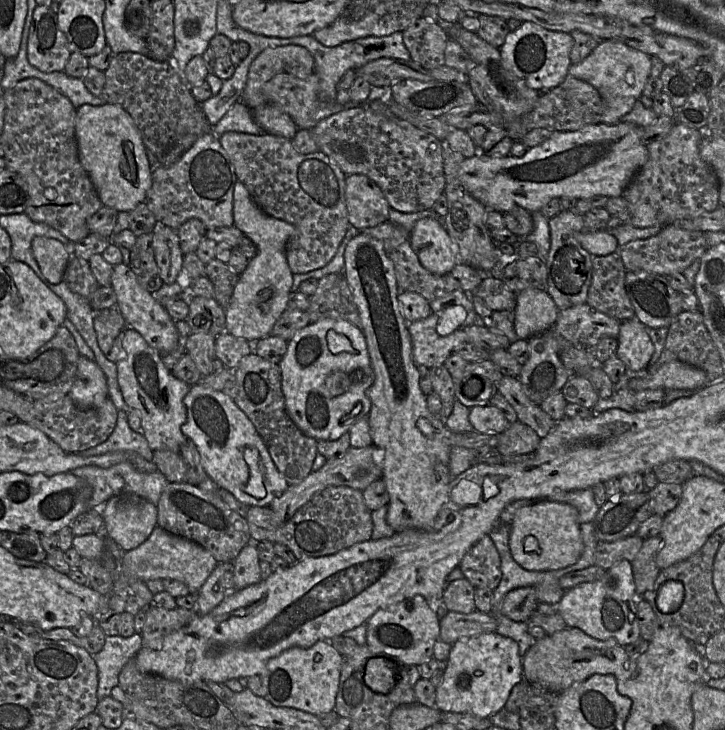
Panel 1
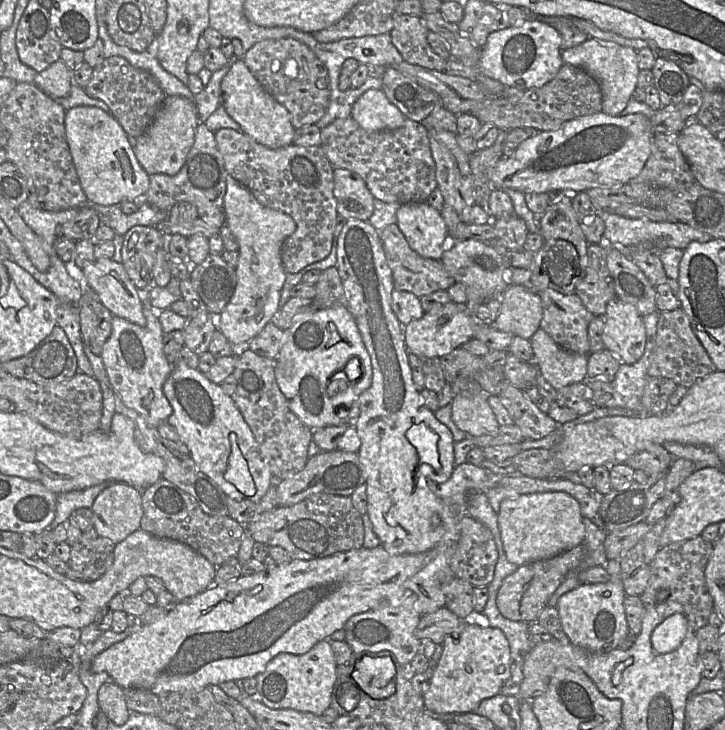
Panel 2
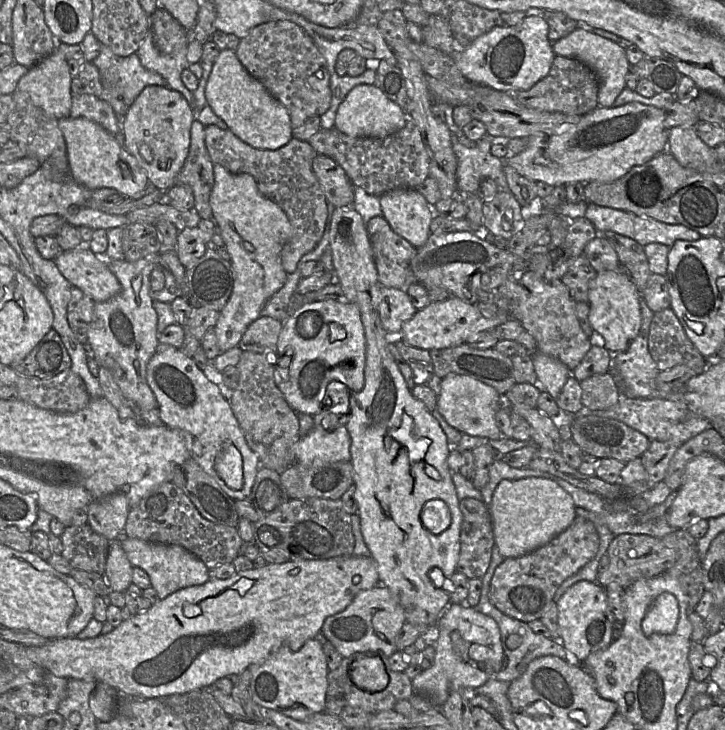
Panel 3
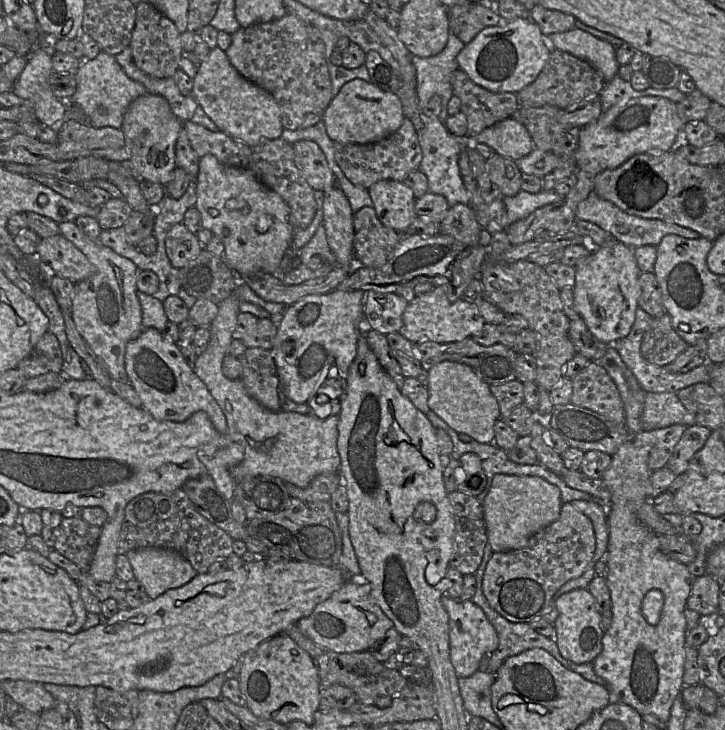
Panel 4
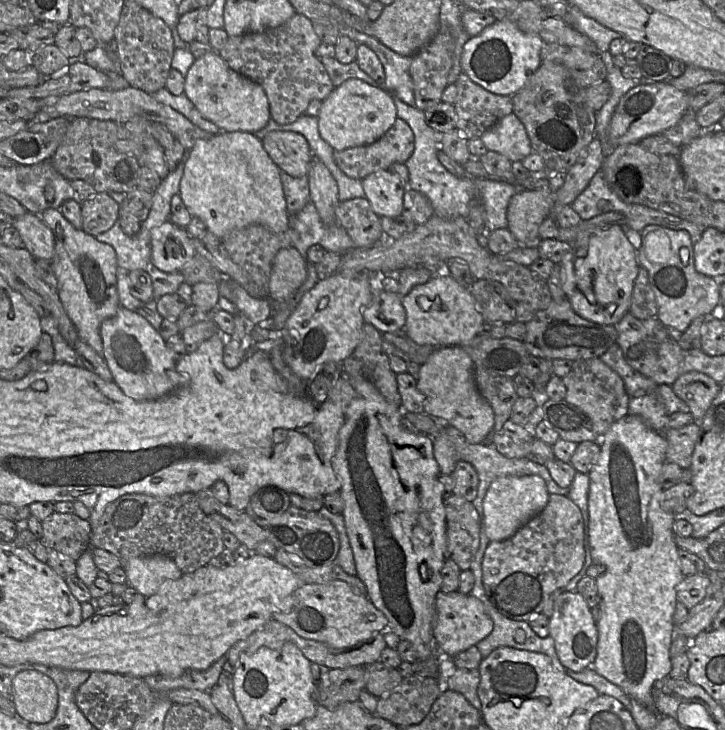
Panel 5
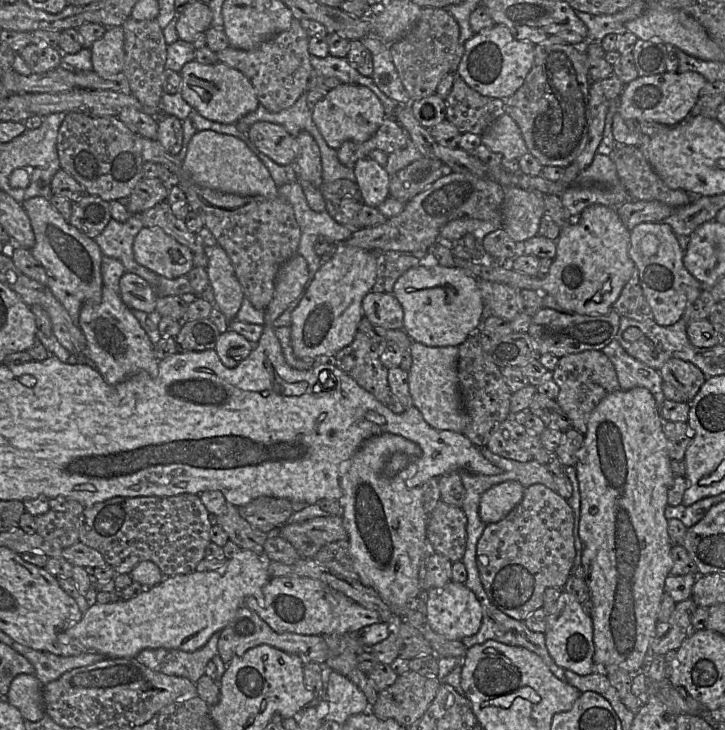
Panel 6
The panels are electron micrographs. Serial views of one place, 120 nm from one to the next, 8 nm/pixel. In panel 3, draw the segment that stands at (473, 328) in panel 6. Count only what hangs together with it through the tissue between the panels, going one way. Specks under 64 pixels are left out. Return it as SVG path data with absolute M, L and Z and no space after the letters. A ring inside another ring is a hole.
M451 296L450 298L431 302L421 310L417 310L415 315L403 324L401 333L397 335L408 345L425 350L439 350L466 343L472 335L488 331L504 323L511 315L508 310L499 311L499 315L494 318L486 318L474 304L463 301L462 299Z

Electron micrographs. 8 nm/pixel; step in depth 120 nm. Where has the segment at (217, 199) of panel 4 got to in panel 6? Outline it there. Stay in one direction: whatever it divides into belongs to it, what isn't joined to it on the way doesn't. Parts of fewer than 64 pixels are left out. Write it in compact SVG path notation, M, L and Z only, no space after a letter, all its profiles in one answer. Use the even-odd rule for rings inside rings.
M213 130L198 131L188 144L183 169L200 185L240 196L278 197L278 186L259 157L241 139Z

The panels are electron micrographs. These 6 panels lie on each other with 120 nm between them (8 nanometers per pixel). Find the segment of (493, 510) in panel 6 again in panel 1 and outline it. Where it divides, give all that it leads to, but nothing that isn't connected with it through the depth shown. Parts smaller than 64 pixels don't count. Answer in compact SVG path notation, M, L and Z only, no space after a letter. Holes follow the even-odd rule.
M548 500L519 508L510 525L509 547L513 559L526 570L555 571L573 565L584 548L577 509Z

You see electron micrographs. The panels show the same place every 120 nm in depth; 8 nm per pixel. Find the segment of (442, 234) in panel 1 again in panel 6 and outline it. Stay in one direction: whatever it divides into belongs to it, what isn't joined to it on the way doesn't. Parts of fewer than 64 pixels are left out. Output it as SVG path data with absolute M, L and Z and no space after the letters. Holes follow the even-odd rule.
M370 157L359 159L353 169L362 202L378 208L389 197L391 175L384 166Z

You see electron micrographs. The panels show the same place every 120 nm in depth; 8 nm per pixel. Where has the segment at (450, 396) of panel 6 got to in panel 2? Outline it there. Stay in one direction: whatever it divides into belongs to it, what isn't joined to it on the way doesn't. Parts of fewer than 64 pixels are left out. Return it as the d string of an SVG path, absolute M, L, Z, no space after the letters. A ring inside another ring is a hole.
M486 392L474 397L454 396L451 402L452 419L462 431L481 436L496 432L500 425L488 403Z

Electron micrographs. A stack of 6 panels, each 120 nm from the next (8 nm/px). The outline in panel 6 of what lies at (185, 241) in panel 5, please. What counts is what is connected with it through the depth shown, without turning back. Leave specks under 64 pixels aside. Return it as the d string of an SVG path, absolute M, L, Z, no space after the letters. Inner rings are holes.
M158 226L139 231L133 253L140 265L167 279L187 276L194 267L194 253Z

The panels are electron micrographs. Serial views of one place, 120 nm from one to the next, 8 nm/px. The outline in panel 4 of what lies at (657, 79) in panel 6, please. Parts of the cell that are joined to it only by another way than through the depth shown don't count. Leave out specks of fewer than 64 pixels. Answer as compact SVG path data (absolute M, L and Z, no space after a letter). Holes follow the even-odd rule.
M644 96L612 106L598 119L581 128L574 155L577 169L599 174L621 166L634 155L660 154L671 150L684 125L676 104L664 97Z

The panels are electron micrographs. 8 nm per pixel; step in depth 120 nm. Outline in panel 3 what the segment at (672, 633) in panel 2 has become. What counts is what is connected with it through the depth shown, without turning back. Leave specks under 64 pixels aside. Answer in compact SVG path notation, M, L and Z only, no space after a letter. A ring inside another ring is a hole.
M663 592L653 601L642 620L642 629L646 635L653 633L673 633L679 618L678 601L674 595Z

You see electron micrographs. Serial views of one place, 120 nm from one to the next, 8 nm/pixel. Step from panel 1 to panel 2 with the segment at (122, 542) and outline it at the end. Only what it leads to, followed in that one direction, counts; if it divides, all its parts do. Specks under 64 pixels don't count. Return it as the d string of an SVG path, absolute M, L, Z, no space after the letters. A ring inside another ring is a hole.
M113 483L97 496L91 510L96 532L117 544L140 530L142 493L125 483Z

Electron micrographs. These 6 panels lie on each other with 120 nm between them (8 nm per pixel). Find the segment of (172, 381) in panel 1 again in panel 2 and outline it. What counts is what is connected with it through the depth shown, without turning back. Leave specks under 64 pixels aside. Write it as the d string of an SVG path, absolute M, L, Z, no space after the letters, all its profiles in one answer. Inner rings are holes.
M139 291L143 303L146 325L139 326L123 318L113 316L111 334L105 341L101 359L110 384L125 406L141 414L151 428L167 422L173 409L163 393L163 384L172 372L162 348L163 331L158 314L150 304L150 291Z

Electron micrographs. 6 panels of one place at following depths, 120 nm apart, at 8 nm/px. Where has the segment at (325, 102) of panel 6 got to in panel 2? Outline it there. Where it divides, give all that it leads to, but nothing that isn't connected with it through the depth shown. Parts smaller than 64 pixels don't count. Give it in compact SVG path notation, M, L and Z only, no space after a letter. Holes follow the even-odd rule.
M369 89L353 104L350 115L363 129L373 132L396 130L406 119L379 89Z

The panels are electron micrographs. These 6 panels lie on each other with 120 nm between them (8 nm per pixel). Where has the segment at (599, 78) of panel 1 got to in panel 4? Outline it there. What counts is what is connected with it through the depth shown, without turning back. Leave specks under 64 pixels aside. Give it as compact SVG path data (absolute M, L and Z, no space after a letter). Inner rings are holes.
M579 28L554 33L546 37L552 49L570 53L591 63L601 74L605 82L618 73L619 63L616 49L603 39Z

